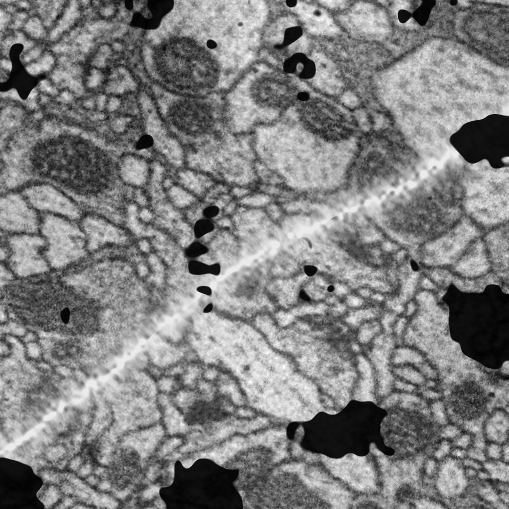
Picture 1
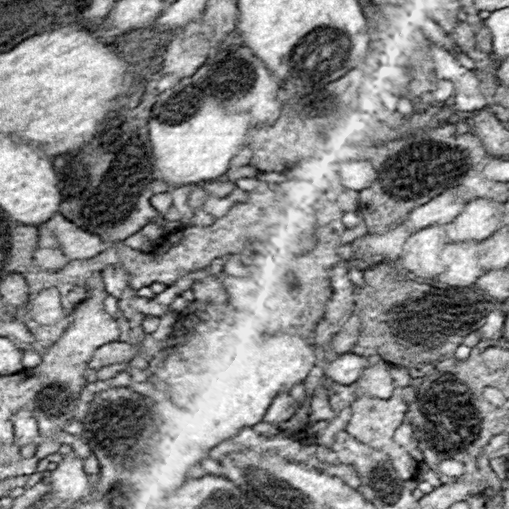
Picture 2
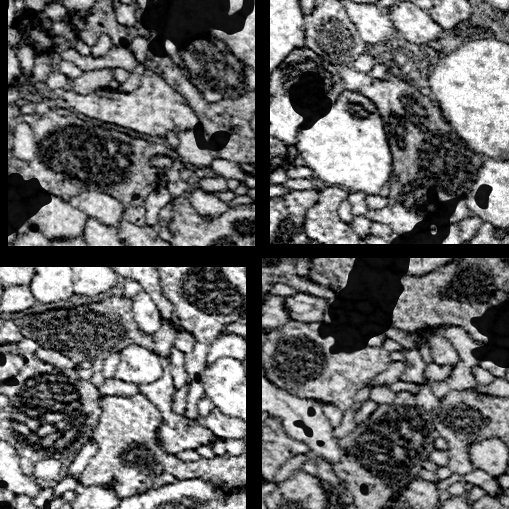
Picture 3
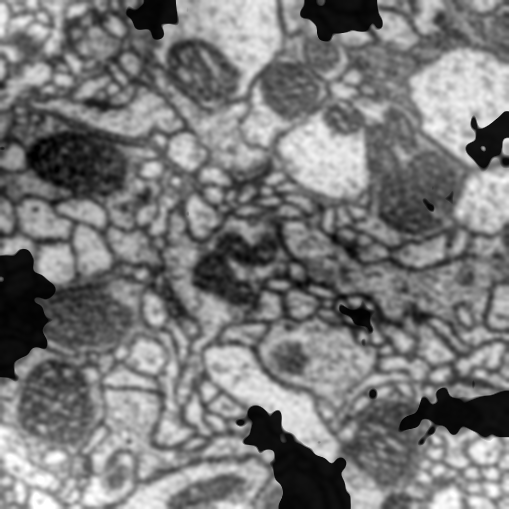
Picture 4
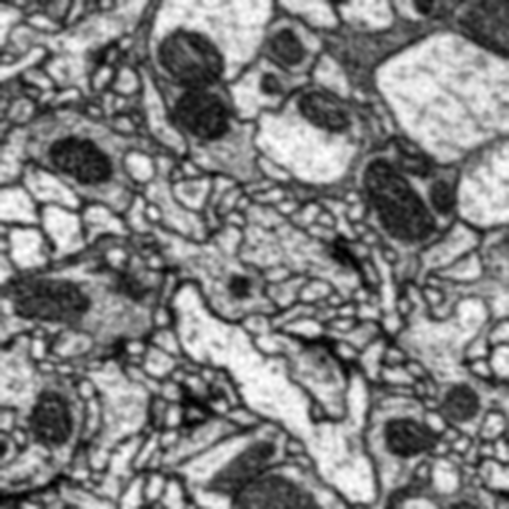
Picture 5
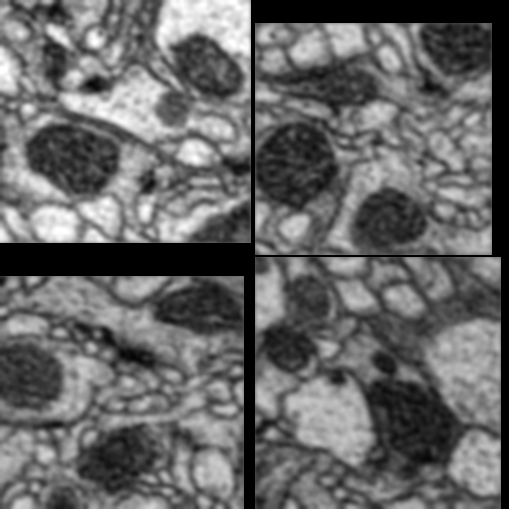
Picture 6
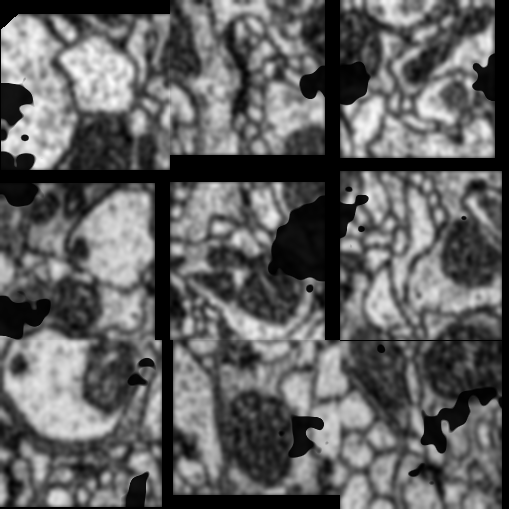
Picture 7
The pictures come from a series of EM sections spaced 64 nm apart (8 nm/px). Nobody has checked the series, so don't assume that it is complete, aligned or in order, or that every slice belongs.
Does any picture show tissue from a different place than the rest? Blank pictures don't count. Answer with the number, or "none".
none

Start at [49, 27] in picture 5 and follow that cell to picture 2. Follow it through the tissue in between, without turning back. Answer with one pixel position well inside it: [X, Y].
[463, 36]

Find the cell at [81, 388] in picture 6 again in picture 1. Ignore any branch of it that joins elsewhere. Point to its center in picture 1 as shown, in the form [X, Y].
[326, 360]

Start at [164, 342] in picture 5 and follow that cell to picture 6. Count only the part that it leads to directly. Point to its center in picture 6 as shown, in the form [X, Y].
[388, 57]

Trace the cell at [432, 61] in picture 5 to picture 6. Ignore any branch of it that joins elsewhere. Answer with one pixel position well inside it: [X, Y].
[492, 374]

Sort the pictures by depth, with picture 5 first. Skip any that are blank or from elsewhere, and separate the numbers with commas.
5, 1, 2, 4, 3, 7, 6

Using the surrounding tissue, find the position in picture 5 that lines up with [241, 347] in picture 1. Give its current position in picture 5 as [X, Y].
[234, 352]

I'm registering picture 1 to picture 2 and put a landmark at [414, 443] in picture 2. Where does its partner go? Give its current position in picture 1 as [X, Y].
[94, 427]

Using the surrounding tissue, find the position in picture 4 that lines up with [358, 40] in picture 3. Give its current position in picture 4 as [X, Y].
[343, 51]

